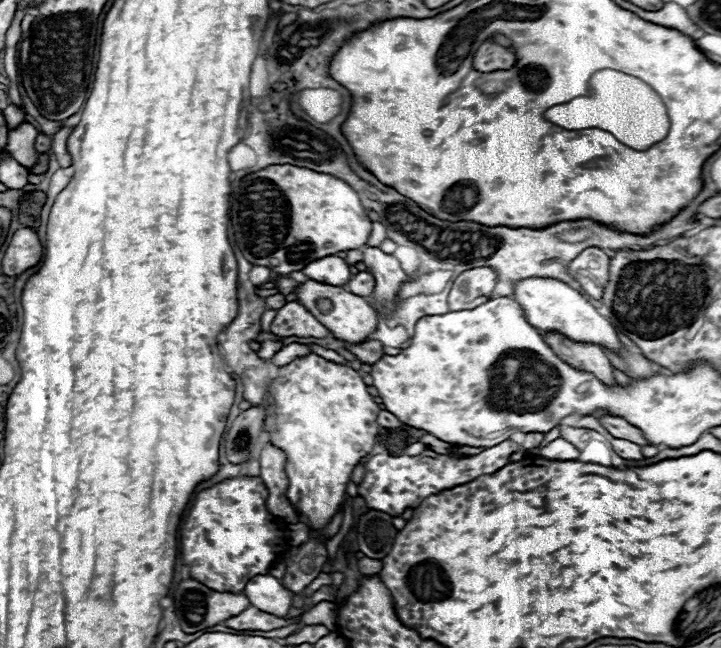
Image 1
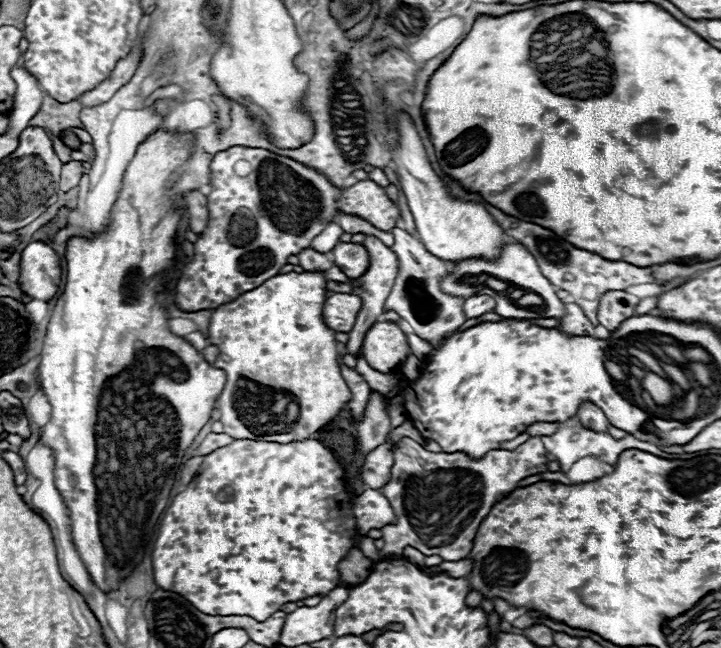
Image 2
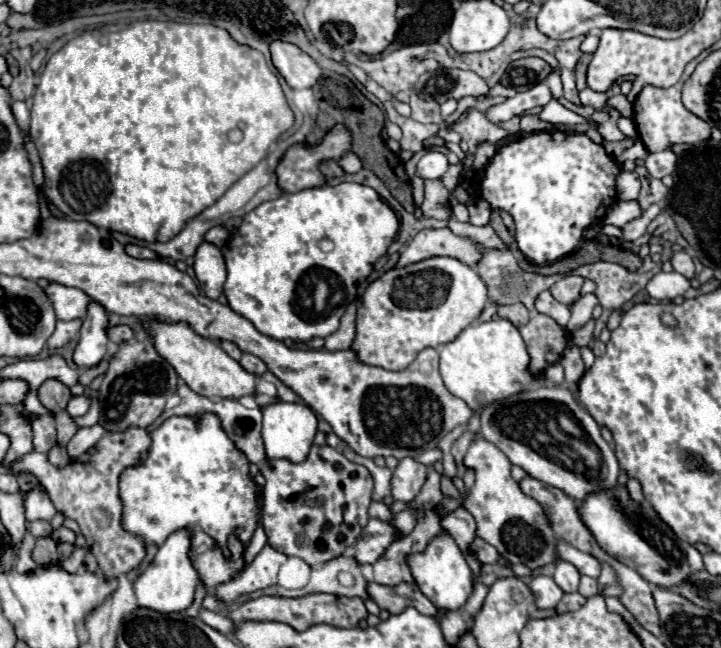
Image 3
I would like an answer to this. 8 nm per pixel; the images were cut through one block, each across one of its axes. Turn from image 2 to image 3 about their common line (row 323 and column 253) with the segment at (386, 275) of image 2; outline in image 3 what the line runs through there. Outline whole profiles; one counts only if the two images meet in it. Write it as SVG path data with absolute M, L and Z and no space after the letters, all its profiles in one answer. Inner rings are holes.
M242 354L240 366L242 366L246 372L254 374L254 376L262 376L262 374L266 372L266 364L264 364L260 358L256 358L254 354Z

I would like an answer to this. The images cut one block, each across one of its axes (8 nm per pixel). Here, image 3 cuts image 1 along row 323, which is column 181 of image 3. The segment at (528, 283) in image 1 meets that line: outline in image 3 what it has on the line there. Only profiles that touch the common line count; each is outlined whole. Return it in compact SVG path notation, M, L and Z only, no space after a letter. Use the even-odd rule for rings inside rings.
M188 528L176 530L172 536L168 536L168 540L158 548L154 562L134 582L138 606L152 608L156 612L178 612L192 604L200 576L190 560L190 546L192 546L192 530Z

